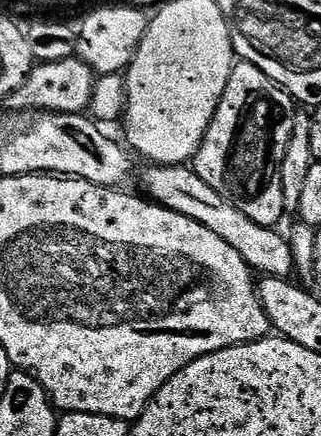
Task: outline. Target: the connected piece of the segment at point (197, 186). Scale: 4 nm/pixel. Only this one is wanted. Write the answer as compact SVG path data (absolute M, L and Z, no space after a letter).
M162 164L148 165L147 175L143 182L147 185L146 193L158 205L165 206L169 210L176 210L181 216L192 218L193 221L201 223L205 228L209 228L221 240L225 240L239 255L244 263L254 271L260 270L260 275L272 278L290 279L291 265L295 258L291 255L291 246L278 233L278 229L269 226L258 226L249 216L241 213L236 206L230 206L219 193L201 176L196 174L194 169L186 165L165 166Z

